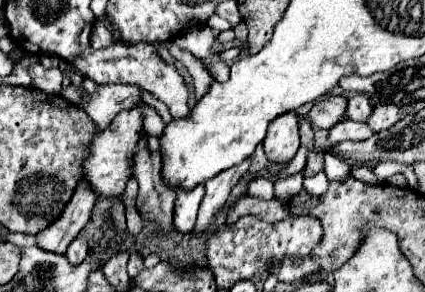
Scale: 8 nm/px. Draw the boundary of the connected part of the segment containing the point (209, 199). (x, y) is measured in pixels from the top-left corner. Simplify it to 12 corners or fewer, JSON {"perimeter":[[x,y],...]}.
{"perimeter":[[250,159],[204,185],[194,225],[210,231],[214,215],[226,205],[232,187],[248,171]]}

